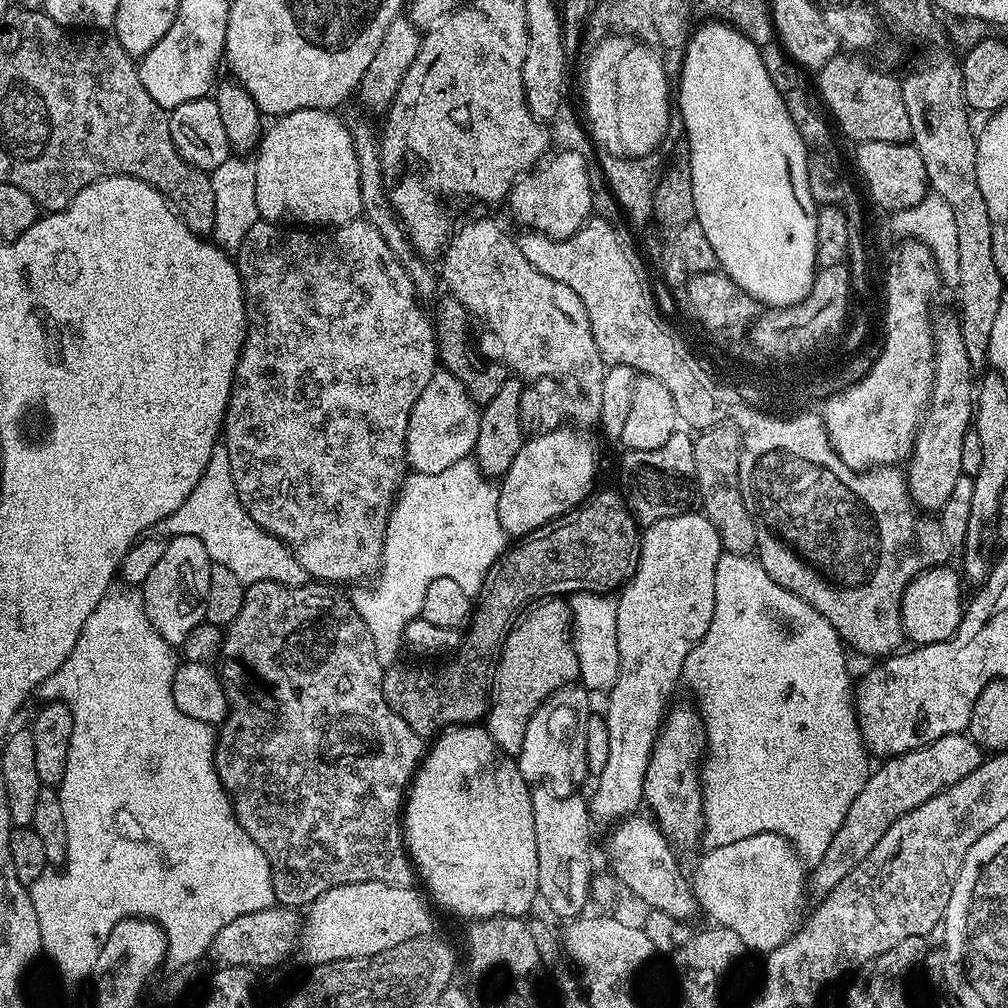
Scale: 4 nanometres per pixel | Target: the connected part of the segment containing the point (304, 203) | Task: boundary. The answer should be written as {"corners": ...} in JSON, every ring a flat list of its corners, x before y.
{"corners":[[307,108,279,117,272,129,263,133,254,156,259,219,281,226,339,226,361,219,362,186,358,154,354,150,352,129,326,108]]}

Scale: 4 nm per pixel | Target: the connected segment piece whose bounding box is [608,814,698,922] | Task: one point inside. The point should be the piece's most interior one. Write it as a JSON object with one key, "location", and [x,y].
{"location":[642,859]}

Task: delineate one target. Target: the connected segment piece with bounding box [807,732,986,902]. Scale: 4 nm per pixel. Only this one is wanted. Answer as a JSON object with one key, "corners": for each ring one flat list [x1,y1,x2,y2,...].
{"corners":[[964,732,943,736,921,748,903,752,901,756,885,759,881,763,884,765,869,775,858,798,850,802,850,810,846,810,846,818,834,834,829,849,811,869,807,891,813,896,813,901,825,900,830,890,834,890,834,886,838,886,838,882,842,882,842,878,846,878,846,874,850,874,850,870,854,870,854,866,858,866,858,862,862,862,874,846,878,846,878,838,882,838,882,834,886,834,886,830,890,830,902,814,922,806,922,802,931,796,937,796,962,778,974,774,985,759,980,745]]}

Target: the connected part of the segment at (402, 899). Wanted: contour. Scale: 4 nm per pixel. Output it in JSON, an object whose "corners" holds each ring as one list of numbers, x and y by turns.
{"corners":[[354,882,346,886,334,886,323,892,313,904,307,905,300,930,298,944,302,952,304,948,304,956,309,960,309,965,382,954,382,950,390,950,390,946,429,935,433,931,432,916,428,913,429,901,423,895,420,897,416,891,415,887,386,886,382,882]]}

